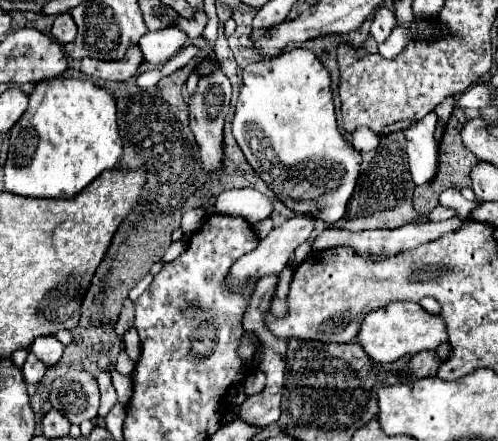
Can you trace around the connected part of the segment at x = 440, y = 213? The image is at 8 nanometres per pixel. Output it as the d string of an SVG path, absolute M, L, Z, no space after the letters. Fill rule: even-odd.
M437 205L429 215L427 215L427 221L431 221L431 223L437 223L437 221L445 221L445 219L449 219L449 217L453 217L455 213L451 211L451 209L447 209L447 207L441 207L441 205Z

